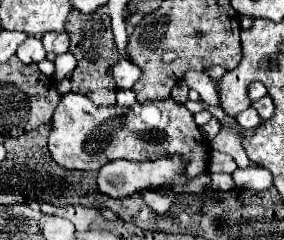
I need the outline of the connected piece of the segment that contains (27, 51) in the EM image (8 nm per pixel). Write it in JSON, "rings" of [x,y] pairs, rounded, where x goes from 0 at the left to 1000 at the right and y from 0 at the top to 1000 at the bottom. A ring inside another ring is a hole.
{"rings":[[[106,150],[92,175],[77,175],[56,225],[85,267],[113,267],[113,258],[134,267],[134,258],[148,258],[162,242],[162,208],[148,192],[148,167],[120,158],[120,150]]]}

